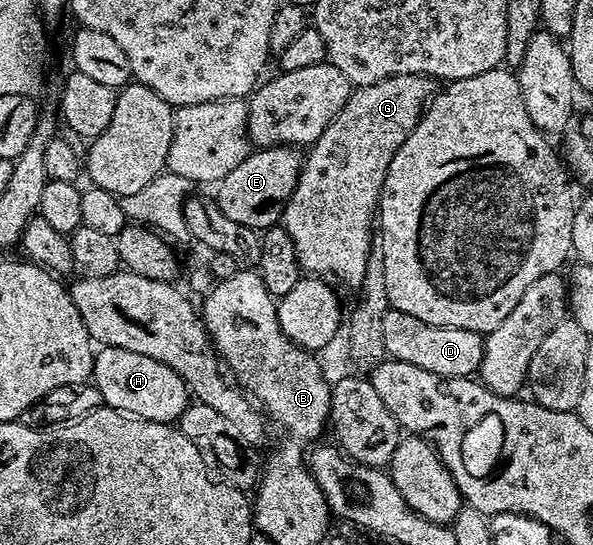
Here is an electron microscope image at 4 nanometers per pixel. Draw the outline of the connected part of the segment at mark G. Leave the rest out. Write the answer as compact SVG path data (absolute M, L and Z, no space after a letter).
M398 74L397 76L389 76L380 82L374 82L368 86L352 89L344 107L337 112L336 118L329 123L320 138L312 142L309 146L309 149L306 151L308 154L305 154L301 162L299 183L294 192L291 193L290 198L287 199L287 204L283 207L283 216L281 219L282 226L289 232L289 236L299 253L299 265L308 275L322 276L328 280L334 280L336 283L344 282L345 285L353 286L353 288L359 288L362 281L365 280L366 262L370 258L373 247L373 223L377 218L379 197L383 191L387 169L397 152L397 148L401 148L401 144L405 144L409 132L413 132L413 128L419 122L419 119L423 117L424 109L433 97L431 86L433 86L432 79L425 78L422 74Z

